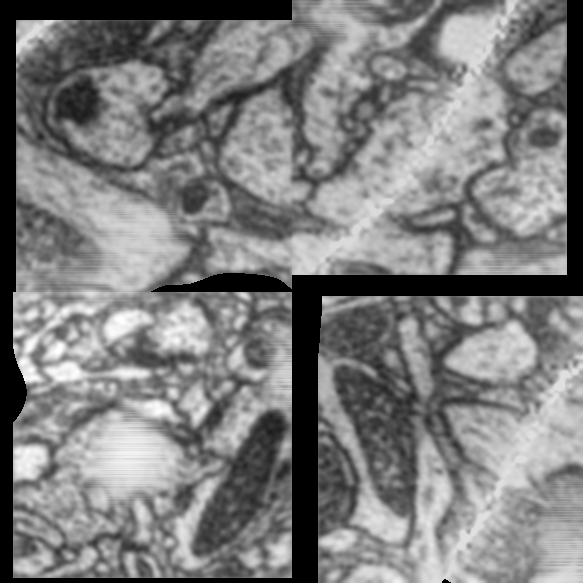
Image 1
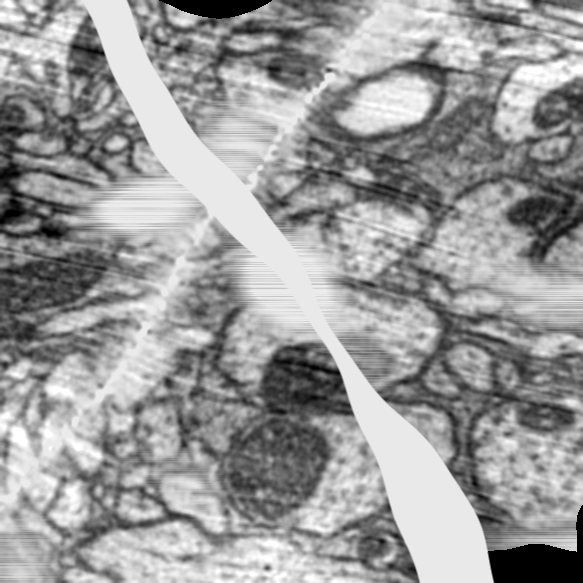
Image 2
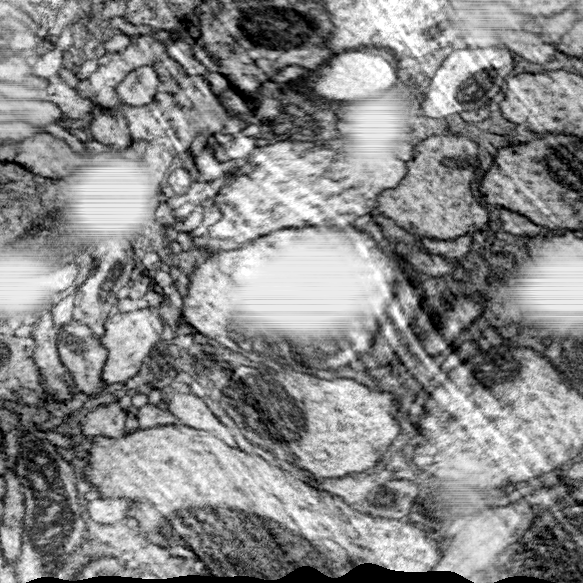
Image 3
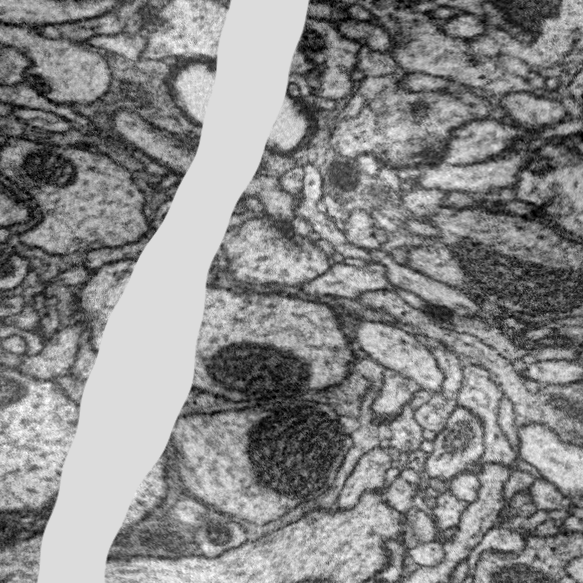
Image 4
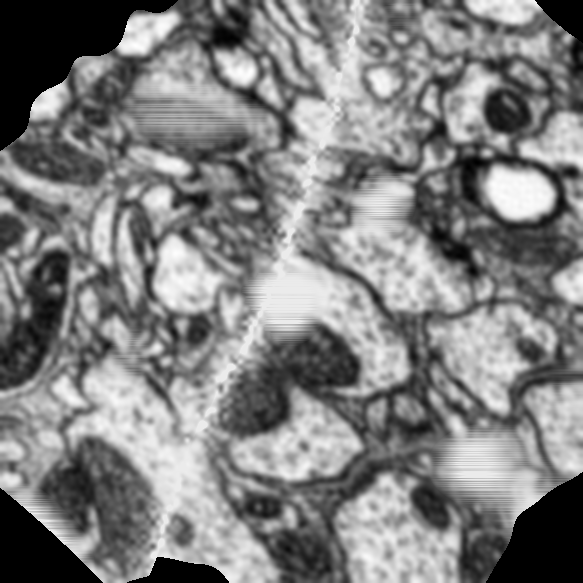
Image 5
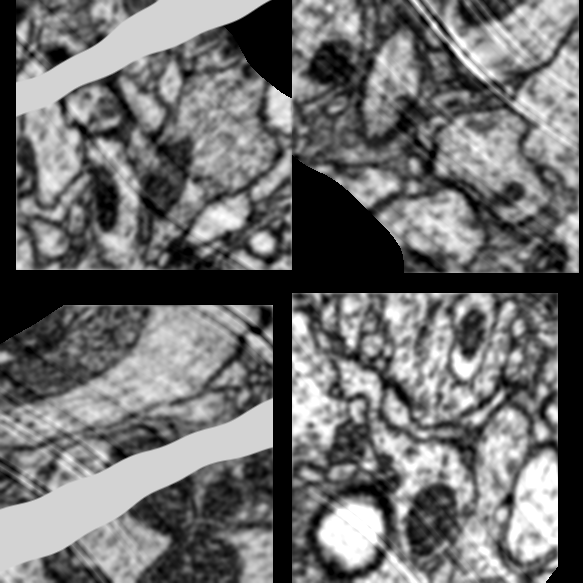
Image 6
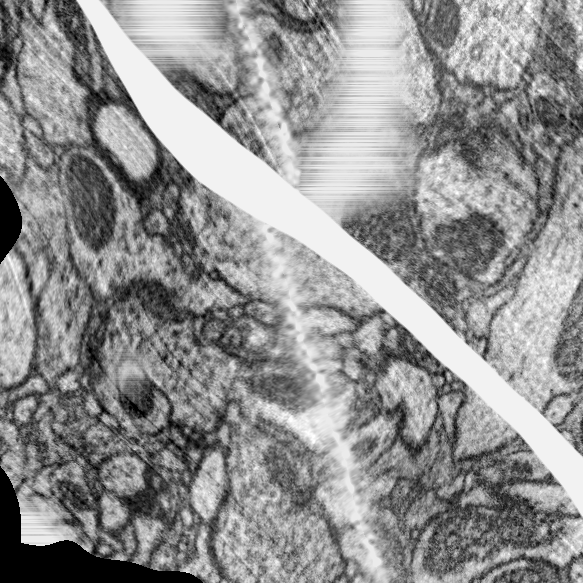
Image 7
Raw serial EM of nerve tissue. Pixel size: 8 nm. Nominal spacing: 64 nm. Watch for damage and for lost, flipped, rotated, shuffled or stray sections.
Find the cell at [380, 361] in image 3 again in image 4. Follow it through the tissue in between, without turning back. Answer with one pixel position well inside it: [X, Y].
[86, 365]

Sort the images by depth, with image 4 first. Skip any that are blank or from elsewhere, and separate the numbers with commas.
4, 2, 5, 3, 6, 7, 1

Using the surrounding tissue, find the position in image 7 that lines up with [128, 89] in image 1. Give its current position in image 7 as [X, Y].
[449, 198]

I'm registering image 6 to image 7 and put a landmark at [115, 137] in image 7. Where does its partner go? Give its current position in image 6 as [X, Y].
[362, 544]

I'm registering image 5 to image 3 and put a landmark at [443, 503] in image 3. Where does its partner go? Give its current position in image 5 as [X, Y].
[311, 557]

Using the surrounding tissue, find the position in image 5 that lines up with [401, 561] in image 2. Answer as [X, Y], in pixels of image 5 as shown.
[280, 536]

